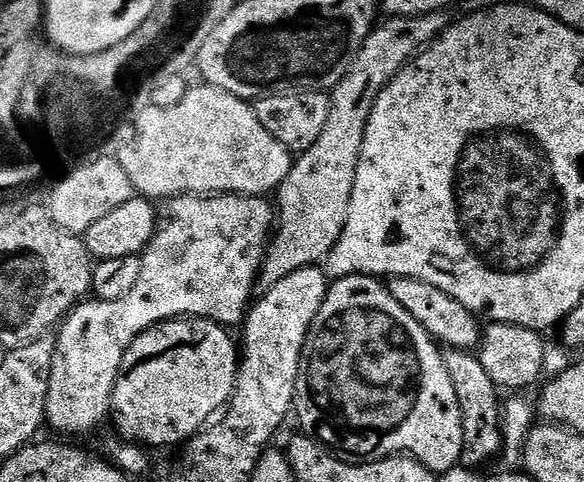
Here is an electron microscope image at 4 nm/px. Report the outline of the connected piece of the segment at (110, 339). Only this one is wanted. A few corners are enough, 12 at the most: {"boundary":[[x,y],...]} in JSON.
{"boundary":[[178,195],[127,297],[55,335],[50,428],[111,415],[168,319],[244,324],[275,230],[259,195]]}

